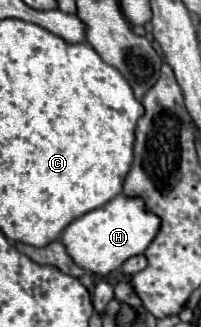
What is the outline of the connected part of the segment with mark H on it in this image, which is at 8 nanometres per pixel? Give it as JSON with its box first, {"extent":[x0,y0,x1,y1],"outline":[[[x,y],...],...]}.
{"extent":[61,194,161,276],"outline":[[[119,194],[105,206],[73,220],[61,232],[61,242],[65,242],[65,250],[69,250],[69,256],[73,258],[73,262],[77,262],[77,266],[91,274],[105,276],[117,270],[127,258],[143,254],[159,232],[159,226],[161,220],[155,214],[147,212],[141,198],[129,198],[125,194]]]}

